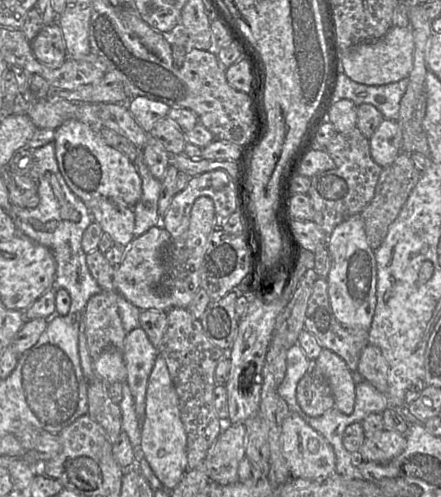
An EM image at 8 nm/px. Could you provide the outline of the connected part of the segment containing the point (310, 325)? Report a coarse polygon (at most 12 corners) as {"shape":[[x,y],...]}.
{"shape":[[326,279],[313,285],[304,330],[323,349],[357,367],[369,333],[342,325],[330,305]]}

